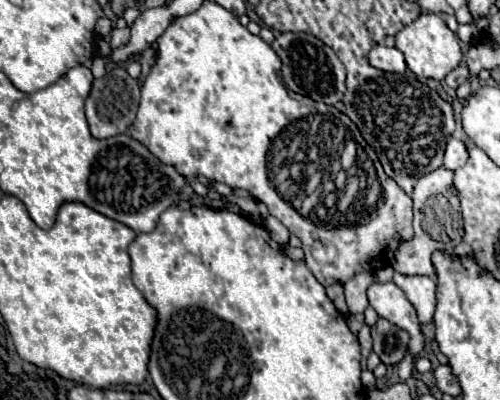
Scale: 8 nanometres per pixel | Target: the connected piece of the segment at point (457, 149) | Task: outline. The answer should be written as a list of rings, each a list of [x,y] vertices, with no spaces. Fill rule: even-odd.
[[[449,139],[447,143],[447,149],[445,149],[445,161],[443,165],[447,169],[457,169],[461,165],[465,165],[465,161],[469,159],[469,151],[467,151],[467,145],[459,139]]]

